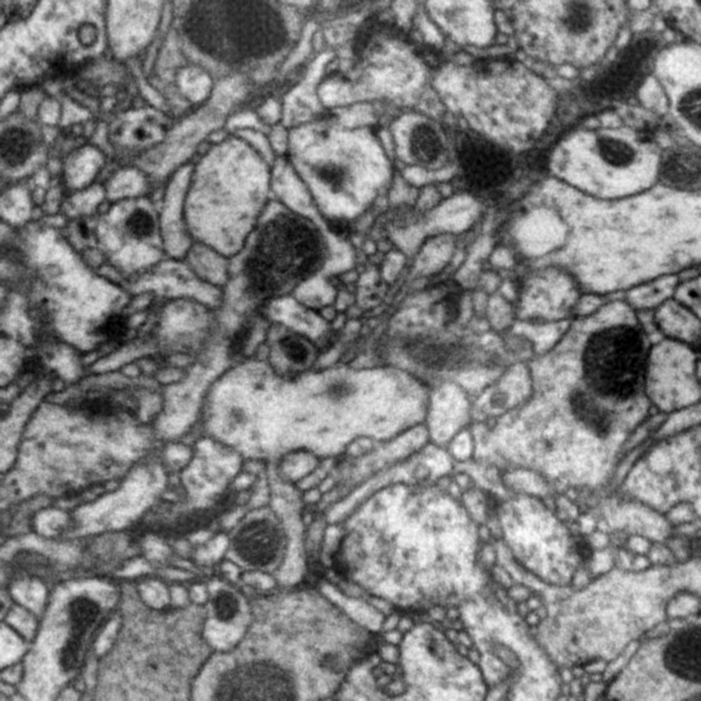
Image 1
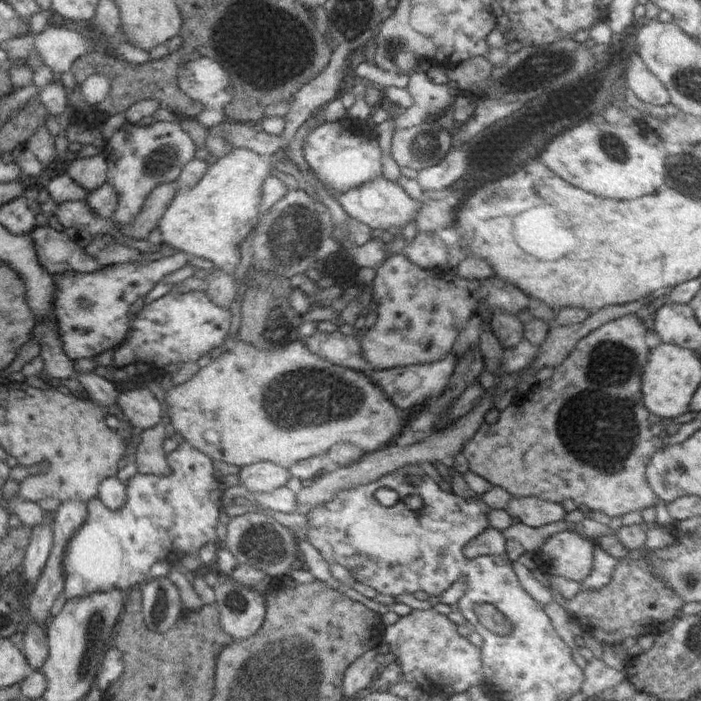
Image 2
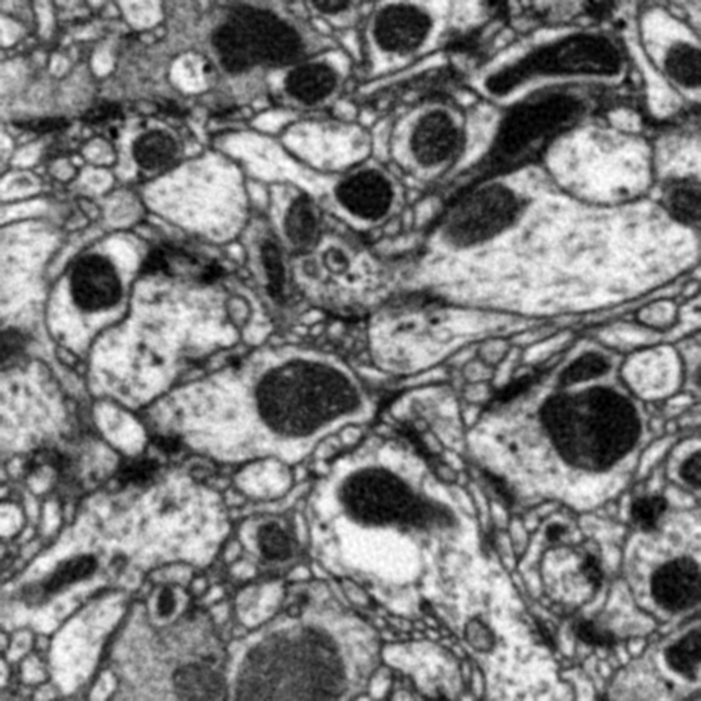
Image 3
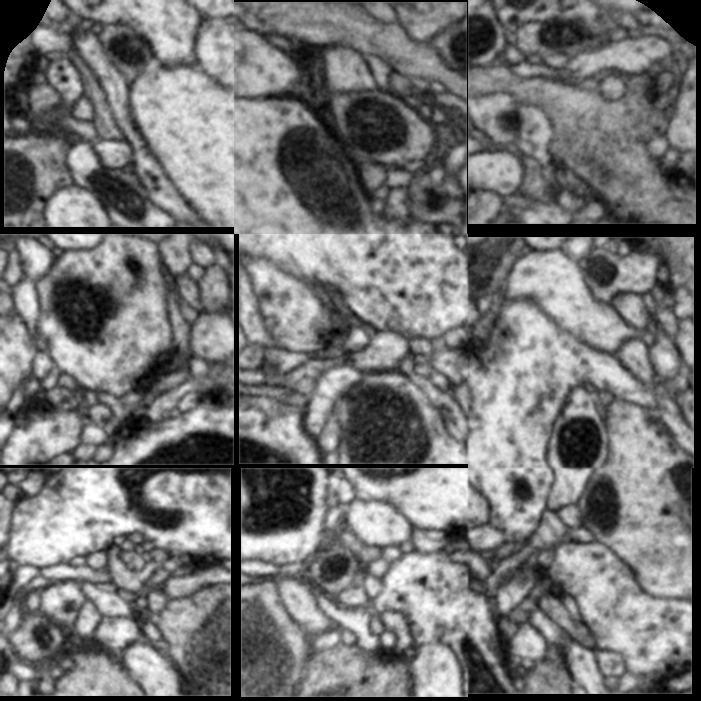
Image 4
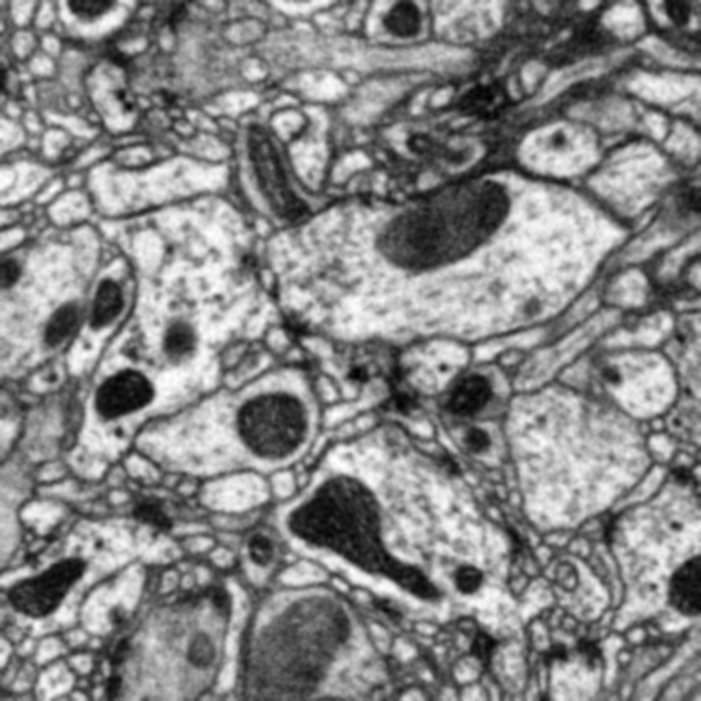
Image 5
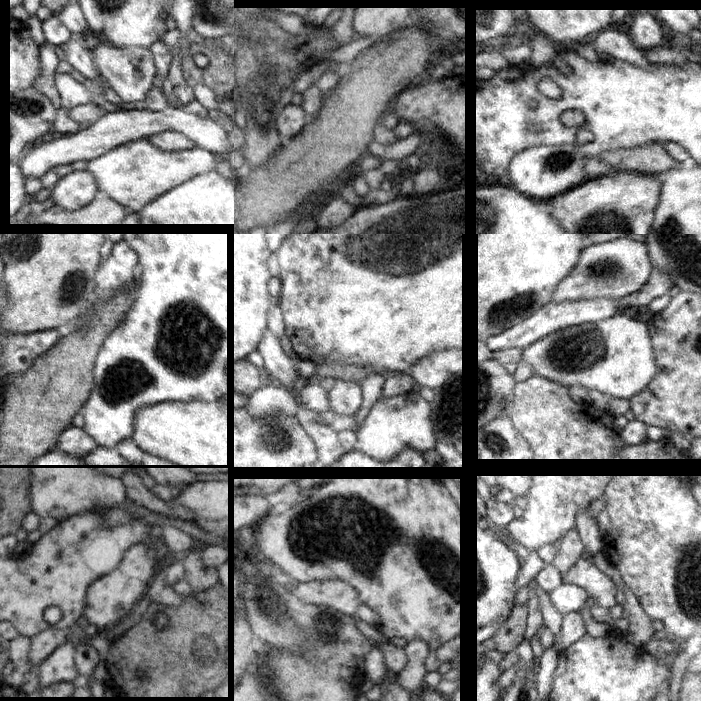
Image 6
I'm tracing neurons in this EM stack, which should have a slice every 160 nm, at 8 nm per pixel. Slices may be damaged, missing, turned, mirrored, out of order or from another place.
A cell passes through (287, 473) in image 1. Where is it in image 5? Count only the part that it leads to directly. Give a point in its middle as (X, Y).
(237, 493)

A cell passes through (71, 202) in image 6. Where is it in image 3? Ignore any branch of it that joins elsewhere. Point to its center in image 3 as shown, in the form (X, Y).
(93, 181)

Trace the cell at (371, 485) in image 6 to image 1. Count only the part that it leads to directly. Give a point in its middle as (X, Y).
(410, 546)

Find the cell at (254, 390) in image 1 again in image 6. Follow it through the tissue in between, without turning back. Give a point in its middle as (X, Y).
(210, 437)

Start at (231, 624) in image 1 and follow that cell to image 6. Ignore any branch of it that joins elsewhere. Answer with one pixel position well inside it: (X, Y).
(334, 594)

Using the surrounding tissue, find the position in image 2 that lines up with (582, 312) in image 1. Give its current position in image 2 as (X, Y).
(587, 319)

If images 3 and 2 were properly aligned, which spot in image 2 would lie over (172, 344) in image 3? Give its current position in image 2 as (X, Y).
(163, 354)

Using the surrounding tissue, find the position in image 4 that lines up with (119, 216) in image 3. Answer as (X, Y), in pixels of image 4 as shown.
(591, 370)

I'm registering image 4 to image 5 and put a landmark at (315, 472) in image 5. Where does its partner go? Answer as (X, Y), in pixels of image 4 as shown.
(327, 474)

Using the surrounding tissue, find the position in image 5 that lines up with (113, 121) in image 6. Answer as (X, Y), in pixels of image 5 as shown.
(96, 142)

